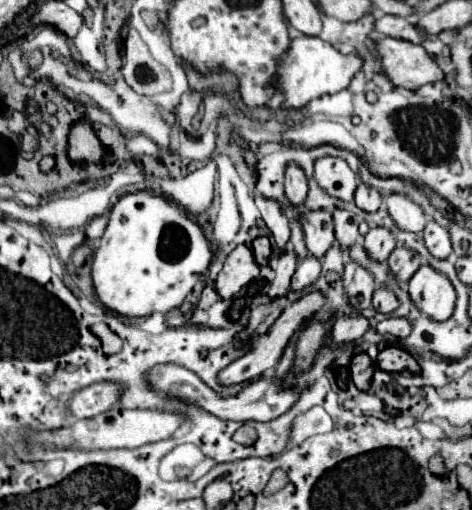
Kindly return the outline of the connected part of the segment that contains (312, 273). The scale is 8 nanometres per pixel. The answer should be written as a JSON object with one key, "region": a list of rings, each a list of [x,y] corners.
{"region":[[[307,255],[297,263],[297,271],[291,279],[291,289],[305,289],[319,277],[319,273],[321,273],[321,261],[313,259],[313,255]]]}

